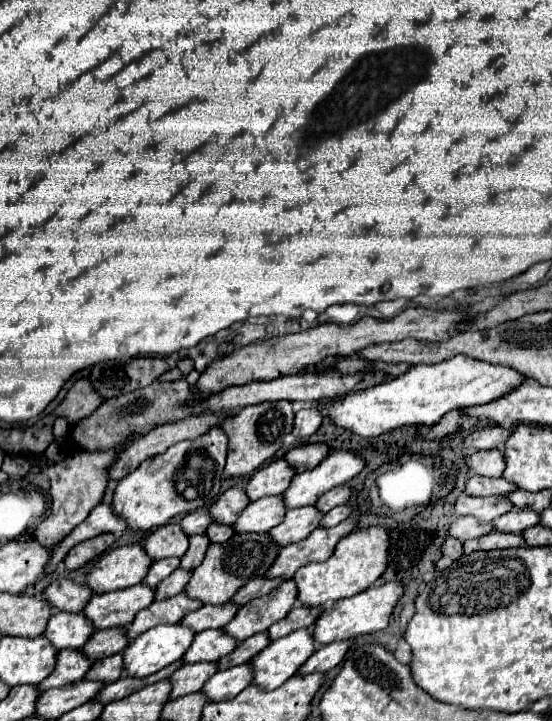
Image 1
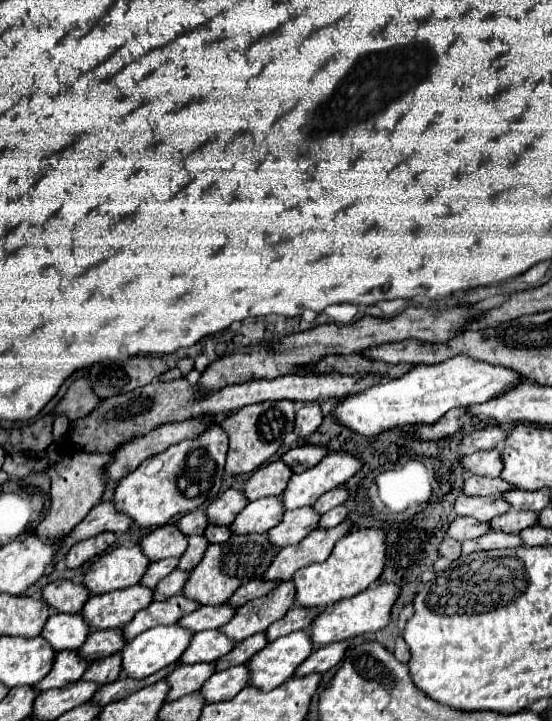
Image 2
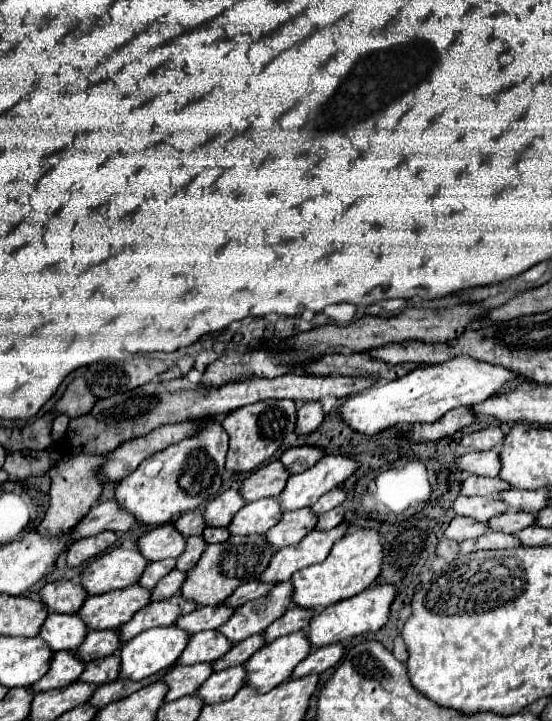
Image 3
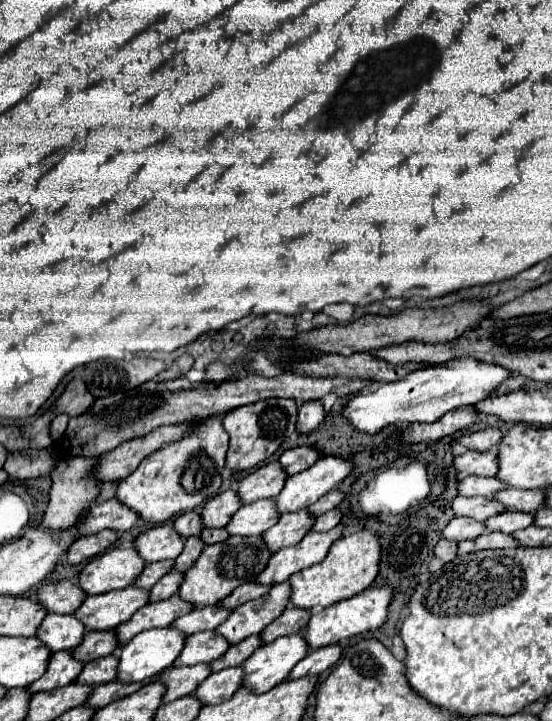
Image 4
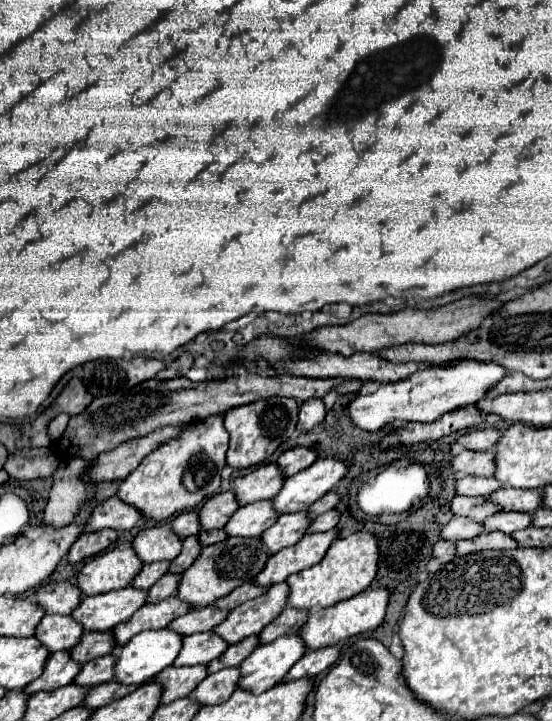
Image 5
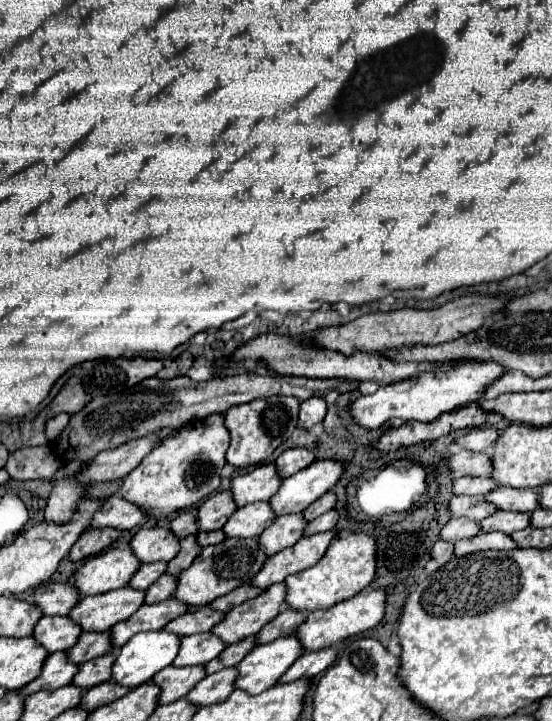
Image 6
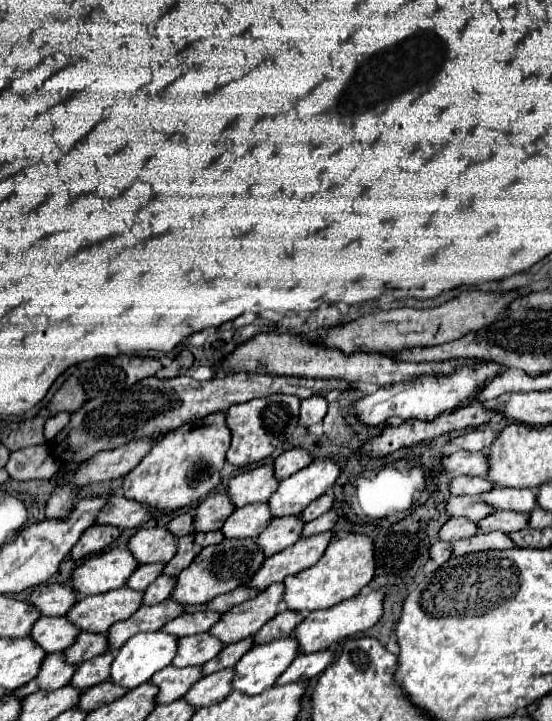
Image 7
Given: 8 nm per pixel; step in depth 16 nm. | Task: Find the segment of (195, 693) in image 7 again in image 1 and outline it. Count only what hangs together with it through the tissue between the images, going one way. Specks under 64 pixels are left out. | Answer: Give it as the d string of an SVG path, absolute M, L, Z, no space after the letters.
M240 664L222 672L216 672L202 688L202 694L208 702L222 702L232 700L236 692L242 692L252 682L252 668L250 664Z

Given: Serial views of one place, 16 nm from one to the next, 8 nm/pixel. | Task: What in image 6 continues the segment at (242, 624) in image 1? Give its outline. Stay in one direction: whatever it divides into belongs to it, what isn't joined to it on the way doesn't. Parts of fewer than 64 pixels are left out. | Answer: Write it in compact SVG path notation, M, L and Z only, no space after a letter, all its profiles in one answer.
M272 584L260 596L232 608L210 632L226 644L240 642L242 638L254 636L268 620L272 620L280 612L282 602L284 584Z

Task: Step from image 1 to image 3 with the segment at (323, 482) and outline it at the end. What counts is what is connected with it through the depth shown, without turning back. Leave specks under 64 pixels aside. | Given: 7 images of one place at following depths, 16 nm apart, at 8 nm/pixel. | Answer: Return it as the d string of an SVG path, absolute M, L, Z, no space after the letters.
M324 456L312 468L292 474L284 486L284 492L276 498L282 512L300 510L312 506L322 494L342 484L358 464L350 456Z

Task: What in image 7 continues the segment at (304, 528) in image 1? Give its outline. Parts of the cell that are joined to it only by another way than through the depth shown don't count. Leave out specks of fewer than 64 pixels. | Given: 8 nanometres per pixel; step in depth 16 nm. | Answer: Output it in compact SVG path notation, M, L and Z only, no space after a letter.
M300 516L274 518L272 524L268 524L268 528L256 538L256 542L260 544L264 556L268 558L268 556L288 548L290 544L298 542L302 526L304 526L304 522L300 520Z

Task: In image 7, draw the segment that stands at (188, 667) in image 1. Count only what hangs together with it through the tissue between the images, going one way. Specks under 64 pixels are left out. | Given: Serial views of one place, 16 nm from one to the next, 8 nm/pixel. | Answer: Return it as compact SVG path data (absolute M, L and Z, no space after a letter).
M166 666L166 668L162 668L150 680L150 684L158 688L156 704L170 704L174 700L180 700L180 696L184 696L184 692L188 692L188 688L194 682L198 682L200 678L202 678L202 670L198 666L190 666L190 668Z

